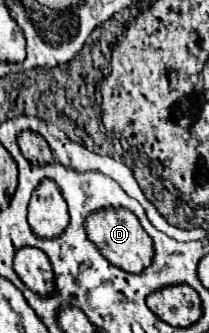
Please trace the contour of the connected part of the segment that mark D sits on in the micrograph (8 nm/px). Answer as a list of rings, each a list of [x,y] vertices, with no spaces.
[[[101,208],[87,216],[85,220],[85,232],[89,240],[99,248],[99,252],[117,268],[125,272],[139,274],[143,268],[147,268],[153,262],[153,242],[147,236],[147,232],[141,228],[137,216],[129,212],[127,208]]]

